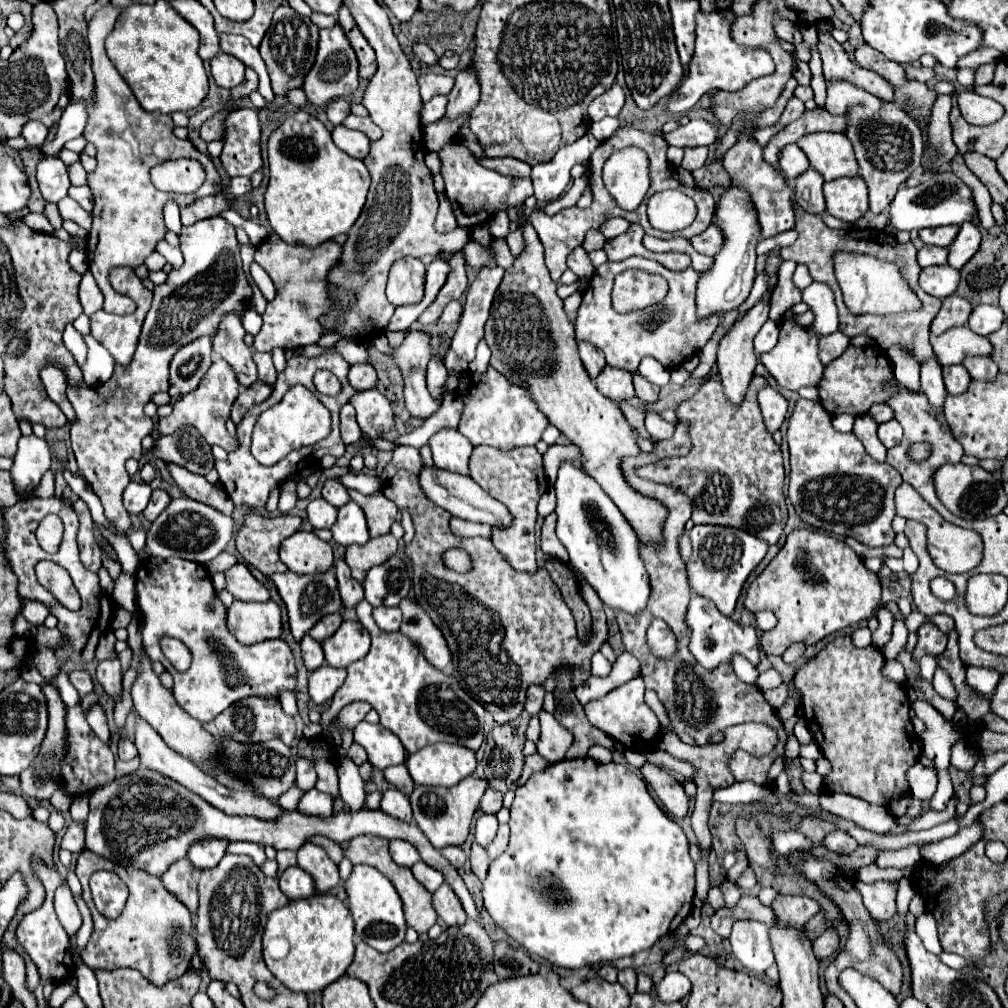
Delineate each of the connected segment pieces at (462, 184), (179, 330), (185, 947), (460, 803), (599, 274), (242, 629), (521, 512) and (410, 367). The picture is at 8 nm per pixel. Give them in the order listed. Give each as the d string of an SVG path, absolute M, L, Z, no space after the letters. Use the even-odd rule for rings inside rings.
M455 138L449 140L437 154L441 160L441 176L445 180L445 194L451 202L453 214L461 228L475 228L487 222L495 212L507 212L509 208L523 204L525 198L533 196L531 178L511 178L499 172L489 172L477 162L473 152Z
M214 216L205 220L200 220L191 226L183 226L181 234L181 252L185 256L185 264L179 270L171 270L169 278L165 284L157 286L153 290L153 304L151 310L147 312L147 318L143 322L143 332L139 338L137 352L131 360L129 366L115 366L115 372L109 382L91 388L81 384L79 390L75 386L67 386L67 398L71 400L77 422L71 424L71 448L75 454L75 460L79 464L79 470L83 478L89 482L93 492L101 498L105 516L115 522L119 532L125 532L131 526L129 512L123 508L121 494L131 482L127 470L125 470L125 460L129 458L141 458L141 440L151 434L153 430L153 420L143 414L143 406L149 402L153 392L167 390L169 388L169 362L171 356L187 342L199 338L199 336L213 336L215 328L221 320L223 314L227 312L237 312L243 316L243 310L247 308L247 300L251 298L251 286L247 284L247 278L241 270L241 256L239 256L239 242L235 238L235 228L233 225L220 216Z
M83 850L79 854L75 874L83 886L83 900L87 902L87 906L93 914L95 928L93 928L93 934L91 934L87 946L81 952L83 962L91 970L112 971L118 968L135 968L157 986L163 986L169 980L179 978L189 970L189 964L195 956L195 940L191 936L193 916L191 916L189 908L177 896L173 896L169 890L165 890L165 886L161 884L161 878L151 876L133 866L123 868L103 856L95 856L89 850ZM97 870L115 872L129 888L127 906L125 906L123 914L115 920L107 920L91 904L89 878Z
M467 776L459 784L451 788L431 788L431 786L415 786L413 794L409 796L413 818L429 842L441 850L445 846L461 846L469 836L471 818L487 790L487 782L477 776Z
M637 256L623 260L623 262L605 262L595 270L595 274L589 282L589 288L583 292L583 302L581 302L581 306L577 310L577 318L575 318L575 340L597 346L605 354L607 364L621 368L621 370L635 372L641 358L647 354L657 358L667 368L679 366L709 342L709 338L713 336L713 332L721 320L721 316L717 316L717 314L707 316L703 320L697 318L695 292L697 292L699 278L701 276L693 268L687 268L685 272L671 272L655 260L645 260L645 258L637 258ZM633 266L647 274L663 276L669 282L669 294L667 294L667 298L663 298L663 302L659 302L659 306L647 308L643 312L617 314L611 306L611 284L617 274L621 274Z
M235 600L229 606L227 626L241 644L281 636L281 608L277 602L243 602Z
M475 446L471 460L469 460L471 478L483 486L491 496L499 498L499 502L507 504L513 514L513 522L509 528L493 528L491 542L499 550L499 554L517 570L535 574L535 518L537 518L537 502L547 488L547 478L543 470L543 458L535 446L521 446L513 450L501 450L493 446Z
M413 330L413 332L407 334L405 342L403 342L399 348L395 348L395 350L387 344L385 334L375 336L373 342L375 342L375 346L377 346L379 352L391 356L391 358L395 360L395 364L401 368L403 380L405 380L405 404L407 404L407 410L411 412L411 416L425 420L425 418L429 418L433 412L437 412L439 402L429 396L427 386L425 386L425 370L427 370L427 364L435 358L435 352L433 352L433 348L431 348L431 334L429 334L427 330Z

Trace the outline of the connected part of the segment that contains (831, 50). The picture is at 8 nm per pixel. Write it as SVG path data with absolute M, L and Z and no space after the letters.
M819 34L817 48L819 48L821 60L823 60L825 78L829 82L845 80L845 82L851 82L851 84L871 92L873 96L877 96L881 100L889 100L889 102L893 100L889 84L875 72L865 70L865 68L857 66L855 62L851 62L847 52L843 50L843 46L839 42L835 42L831 34Z

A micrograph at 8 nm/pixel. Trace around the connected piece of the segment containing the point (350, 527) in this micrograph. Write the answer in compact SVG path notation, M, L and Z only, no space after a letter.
M349 502L343 508L339 508L339 516L331 532L333 532L333 540L341 546L365 544L369 540L365 514L355 502Z

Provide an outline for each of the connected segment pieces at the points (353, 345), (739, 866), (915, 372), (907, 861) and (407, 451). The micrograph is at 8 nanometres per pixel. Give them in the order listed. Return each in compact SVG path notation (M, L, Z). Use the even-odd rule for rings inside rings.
M341 340L337 344L341 356L349 362L349 364L369 364L369 352L367 352L367 346L365 344L359 344L359 342L345 342Z
M738 850L735 854L736 863L726 874L726 879L731 882L736 882L739 876L748 868L749 863L744 850Z
M891 346L887 350L889 362L893 366L893 374L895 378L909 390L919 390L919 366L917 360L909 356L909 352L905 352L905 348L901 350L901 346Z
M909 846L909 848L901 848L901 850L881 852L875 864L879 868L899 868L899 870L907 870L907 868L915 866L917 860L921 860L919 848L921 846Z
M399 446L395 452L393 452L393 458L391 462L383 468L381 472L381 480L389 480L393 478L399 470L407 470L411 473L418 474L423 467L422 460L419 458L419 449L413 448L413 446Z

